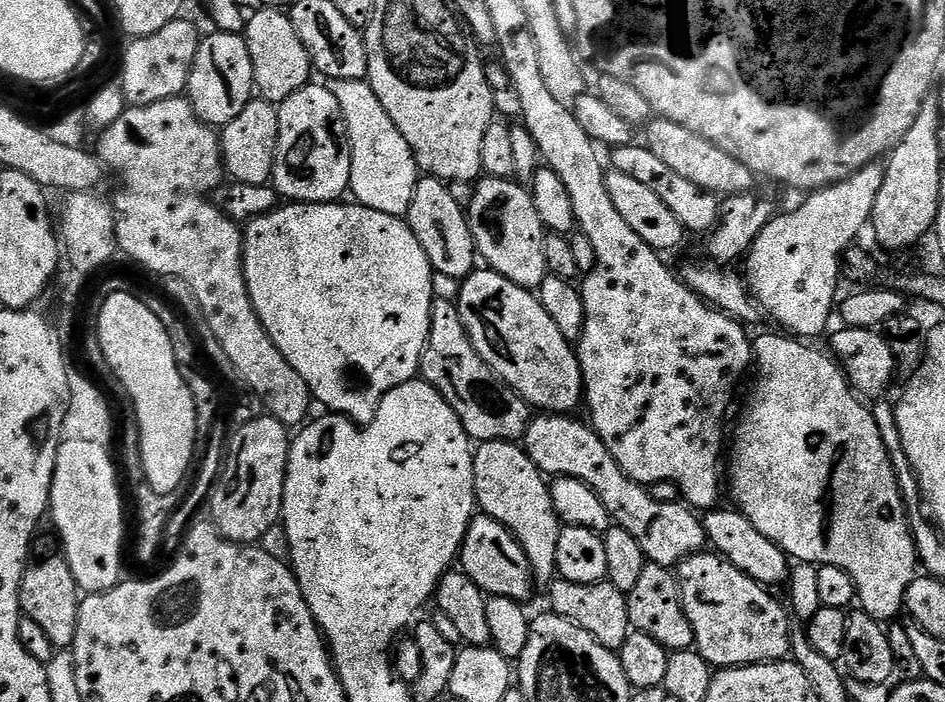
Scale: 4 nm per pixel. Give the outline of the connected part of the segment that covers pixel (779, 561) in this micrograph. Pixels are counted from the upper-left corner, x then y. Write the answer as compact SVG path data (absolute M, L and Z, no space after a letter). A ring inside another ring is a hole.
M732 506L724 507L717 507L703 517L702 523L707 543L725 560L738 566L742 574L746 574L765 588L776 590L779 584L780 587L787 585L792 577L792 564L787 554L774 542L770 542L770 538L766 538L766 534L762 534L762 530L758 530L758 526L754 526L754 522L750 522L750 518L746 518L743 512Z

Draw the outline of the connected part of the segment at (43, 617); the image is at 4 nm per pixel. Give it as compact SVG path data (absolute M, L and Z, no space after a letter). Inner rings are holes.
M51 539L35 541L34 552L40 557L37 560L35 557L24 569L24 577L20 583L20 610L27 619L42 626L53 649L68 650L71 649L78 630L78 610L82 593L70 570L68 559L61 554L62 545L59 539Z

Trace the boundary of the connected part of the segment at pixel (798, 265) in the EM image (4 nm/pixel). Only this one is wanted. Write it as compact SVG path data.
M879 163L868 164L861 172L856 172L848 179L833 184L830 188L813 191L809 200L804 200L797 206L796 212L788 212L773 216L767 226L758 234L752 249L746 257L748 272L746 283L765 313L768 312L781 324L785 333L796 338L812 338L827 333L828 319L833 319L834 309L838 304L836 283L842 280L842 257L849 248L857 243L856 235L869 227L874 210L874 202L882 187L884 168Z

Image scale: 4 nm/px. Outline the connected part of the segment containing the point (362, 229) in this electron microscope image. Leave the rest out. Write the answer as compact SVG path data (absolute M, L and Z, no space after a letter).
M288 202L278 206L273 212L259 216L257 220L249 220L242 232L244 242L244 281L248 287L248 297L274 346L302 374L302 382L306 382L312 391L312 399L317 405L325 404L329 413L346 416L354 424L367 426L374 422L378 414L378 406L390 390L402 386L406 382L417 379L420 372L420 359L424 357L424 347L428 345L430 322L432 321L432 263L426 258L426 250L422 250L422 242L414 238L414 230L410 230L407 219L390 214L382 214L382 210L370 210L355 202L333 202L331 204L301 204Z

